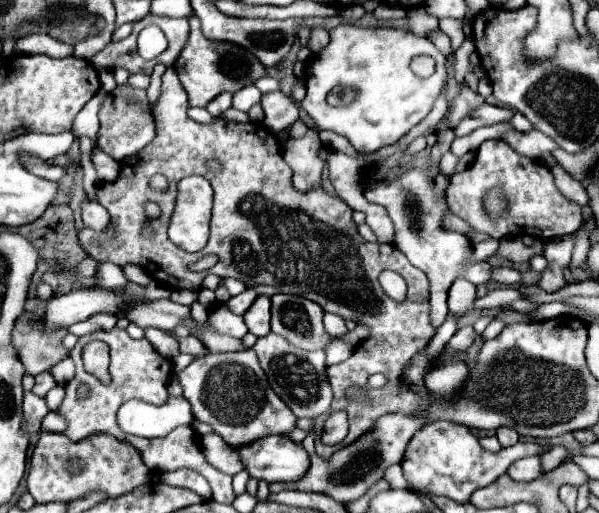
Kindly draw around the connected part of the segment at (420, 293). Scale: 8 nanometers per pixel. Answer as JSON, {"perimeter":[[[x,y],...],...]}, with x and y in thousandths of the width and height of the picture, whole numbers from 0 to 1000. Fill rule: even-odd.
{"perimeter":[[[279,133],[279,140],[272,144],[269,191],[265,191],[262,207],[252,212],[255,226],[259,226],[259,238],[262,238],[262,265],[235,296],[204,312],[199,347],[185,359],[169,359],[165,374],[162,374],[162,394],[179,405],[185,433],[195,441],[195,460],[179,464],[175,448],[155,452],[149,444],[135,444],[135,448],[129,448],[129,460],[132,460],[139,487],[152,503],[159,503],[162,511],[189,511],[189,515],[199,515],[199,519],[205,519],[205,515],[235,519],[259,546],[275,550],[275,554],[299,561],[299,565],[306,565],[306,561],[322,565],[322,530],[316,526],[316,515],[336,507],[342,495],[366,495],[366,515],[356,519],[352,526],[346,526],[346,534],[362,534],[369,542],[389,538],[389,542],[409,550],[412,561],[426,561],[432,573],[442,573],[442,577],[456,577],[456,573],[466,573],[466,569],[469,573],[499,573],[499,577],[509,577],[509,581],[529,589],[543,608],[566,612],[569,620],[589,624],[596,632],[609,632],[619,647],[616,659],[599,671],[589,694],[579,706],[569,706],[546,717],[549,745],[553,745],[556,768],[559,768],[553,803],[556,799],[576,799],[579,803],[583,846],[576,850],[573,862],[566,862],[559,869],[546,869],[546,865],[536,862],[539,827],[543,827],[546,811],[539,819],[526,815],[526,834],[523,834],[529,842],[526,877],[543,897],[549,897],[549,889],[556,889],[566,873],[589,865],[599,850],[616,842],[616,834],[623,834],[623,827],[629,823],[633,811],[643,811],[649,803],[669,803],[669,807],[686,807],[686,811],[706,803],[716,788],[716,764],[710,756],[710,745],[699,741],[693,752],[676,749],[673,745],[673,721],[683,713],[686,694],[699,690],[726,651],[726,639],[716,624],[716,546],[713,546],[713,538],[703,526],[689,522],[683,515],[679,499],[673,499],[656,476],[613,472],[609,464],[603,464],[603,456],[596,452],[596,437],[586,425],[589,409],[573,390],[566,390],[563,382],[546,378],[539,363],[523,366],[516,374],[499,374],[496,366],[489,366],[489,355],[486,355],[489,335],[486,335],[482,320],[476,320],[476,312],[469,304],[472,288],[469,288],[462,265],[452,253],[436,246],[432,238],[402,242],[402,238],[372,234],[372,230],[359,230],[359,238],[352,238],[352,242],[336,242],[336,238],[326,238],[312,226],[312,211],[316,211],[316,199],[312,199],[309,175],[302,172],[302,160],[295,156],[292,136]],[[346,312],[366,312],[369,331],[349,331],[342,324]],[[259,339],[272,339],[279,347],[279,355],[282,355],[279,374],[265,374],[265,370],[255,370],[249,363],[249,351]],[[319,339],[336,339],[352,355],[357,370],[349,472],[339,487],[332,487],[326,495],[316,495],[316,491],[295,483],[279,464],[282,421],[289,417],[289,390],[295,382],[295,357],[299,351],[306,351],[309,343],[319,343]],[[242,394],[262,394],[269,402],[269,425],[252,433],[252,444],[255,444],[252,460],[239,460],[239,441],[242,441],[239,398]],[[639,526],[656,526],[679,546],[679,558],[683,558],[679,589],[666,593],[639,569],[639,561],[629,546]],[[626,725],[639,725],[649,737],[649,749],[643,756],[619,760],[619,784],[616,788],[579,784],[576,760],[583,752],[593,752],[593,749],[609,756],[616,733],[626,729]]]}

